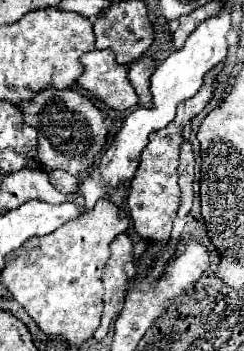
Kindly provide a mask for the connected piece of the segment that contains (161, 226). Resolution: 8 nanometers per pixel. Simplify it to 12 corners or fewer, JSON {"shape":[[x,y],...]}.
{"shape":[[213,95],[177,107],[141,151],[127,205],[143,239],[167,241],[179,207],[179,145]]}

